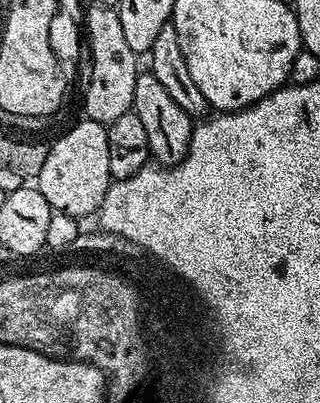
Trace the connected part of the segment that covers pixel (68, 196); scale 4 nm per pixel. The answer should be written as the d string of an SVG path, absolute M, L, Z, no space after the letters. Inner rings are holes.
M83 119L68 129L56 142L52 141L44 166L38 176L40 193L53 210L85 219L97 212L114 178L110 171L108 130L101 122Z

